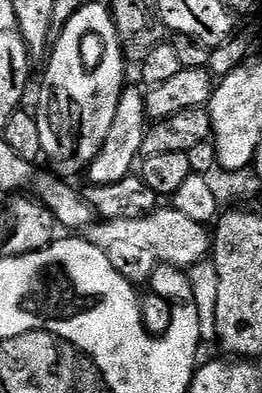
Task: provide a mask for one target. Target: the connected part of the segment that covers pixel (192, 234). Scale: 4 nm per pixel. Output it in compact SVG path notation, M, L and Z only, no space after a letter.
M171 205L161 206L146 217L134 217L134 221L97 221L88 228L86 238L90 245L102 249L110 265L114 265L114 269L118 269L118 273L133 285L140 285L143 279L151 280L157 267L167 265L187 269L205 262L213 240L205 224L178 213Z

